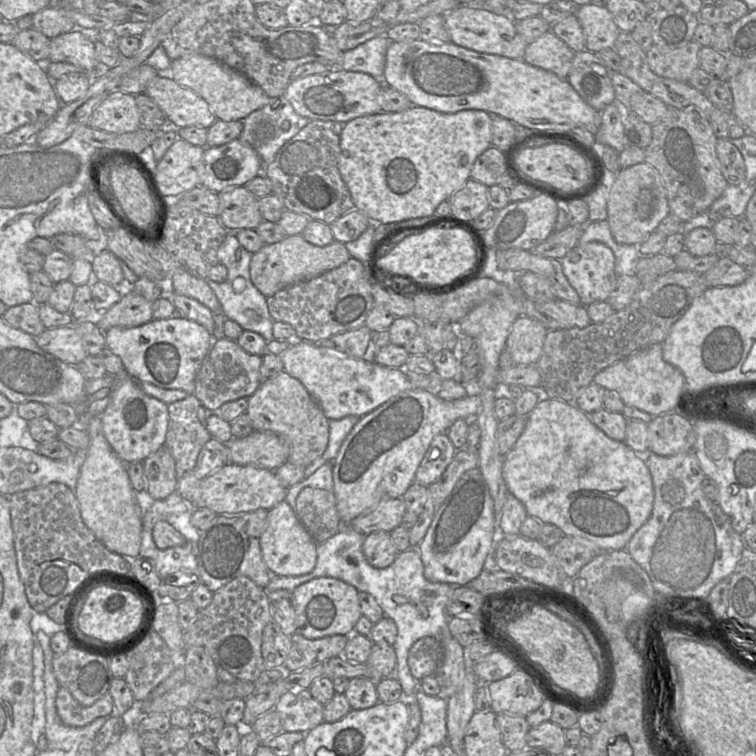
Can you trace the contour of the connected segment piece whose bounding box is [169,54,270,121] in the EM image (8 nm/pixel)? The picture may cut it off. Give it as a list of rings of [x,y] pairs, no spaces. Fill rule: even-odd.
[[[188,54],[171,60],[169,76],[179,85],[191,89],[202,97],[218,120],[243,120],[250,113],[264,107],[270,101],[266,92],[245,75],[219,60],[201,54]]]

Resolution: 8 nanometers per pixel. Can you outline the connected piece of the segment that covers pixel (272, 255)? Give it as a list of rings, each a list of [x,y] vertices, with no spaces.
[[[301,234],[286,236],[279,242],[264,244],[252,255],[250,279],[265,297],[269,297],[294,283],[337,268],[347,262],[350,257],[345,244],[340,241],[334,240],[326,246],[317,246],[306,241]]]

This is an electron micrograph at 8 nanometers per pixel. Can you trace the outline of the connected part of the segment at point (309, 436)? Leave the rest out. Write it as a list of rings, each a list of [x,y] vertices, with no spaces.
[[[285,371],[263,379],[257,390],[248,397],[246,413],[254,430],[272,431],[287,440],[290,448],[287,462],[296,466],[307,467],[327,448],[329,419],[303,384]]]

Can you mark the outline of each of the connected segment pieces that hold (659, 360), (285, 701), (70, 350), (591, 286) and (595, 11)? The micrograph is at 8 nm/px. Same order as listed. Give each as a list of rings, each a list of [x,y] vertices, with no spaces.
[[[662,343],[652,344],[606,367],[593,383],[616,392],[625,405],[659,416],[680,410],[685,398],[685,377],[675,366],[663,359]]]
[[[309,689],[290,690],[276,703],[274,710],[279,714],[285,732],[307,733],[324,722],[324,705],[313,698]]]
[[[73,324],[46,328],[35,340],[42,350],[73,366],[77,366],[88,355]]]
[[[599,241],[577,244],[560,261],[582,305],[607,301],[617,280],[615,255],[610,247]]]
[[[593,3],[582,5],[577,8],[575,15],[585,35],[586,50],[599,52],[613,48],[620,30],[606,6]]]

